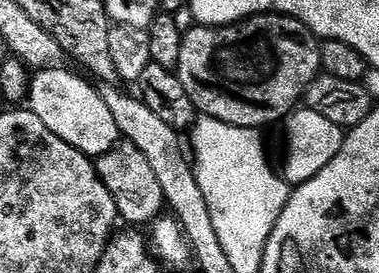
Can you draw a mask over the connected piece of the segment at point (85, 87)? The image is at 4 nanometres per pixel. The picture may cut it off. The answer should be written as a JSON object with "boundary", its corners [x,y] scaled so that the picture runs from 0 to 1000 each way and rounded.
{"boundary":[[[174,245],[111,253],[84,271],[77,304],[71,396],[103,421],[103,436],[135,480],[135,495],[156,495],[166,524],[198,538],[237,582],[269,575],[311,527],[319,484],[303,451],[282,377],[272,377],[264,337],[243,326],[211,264],[190,267]]]}

